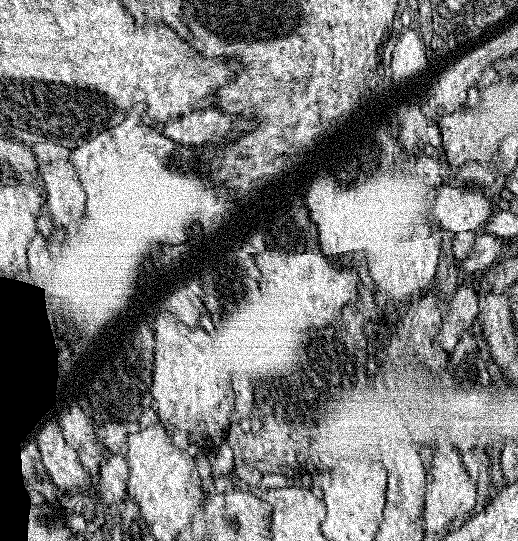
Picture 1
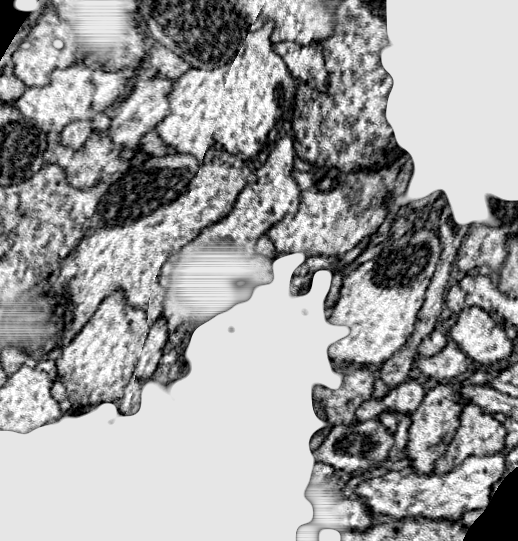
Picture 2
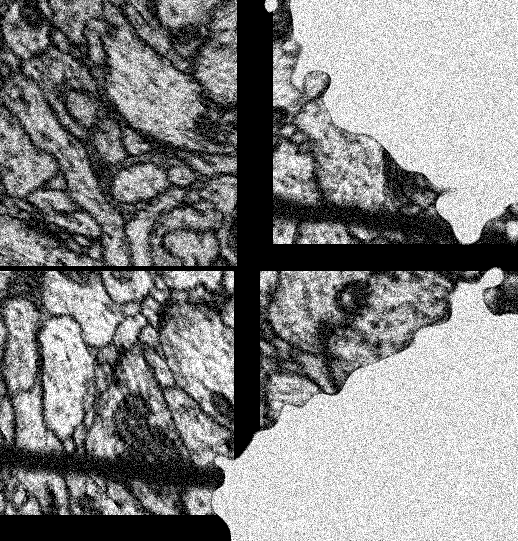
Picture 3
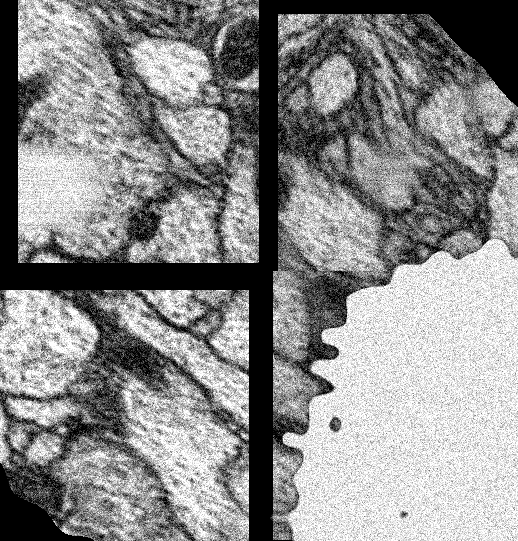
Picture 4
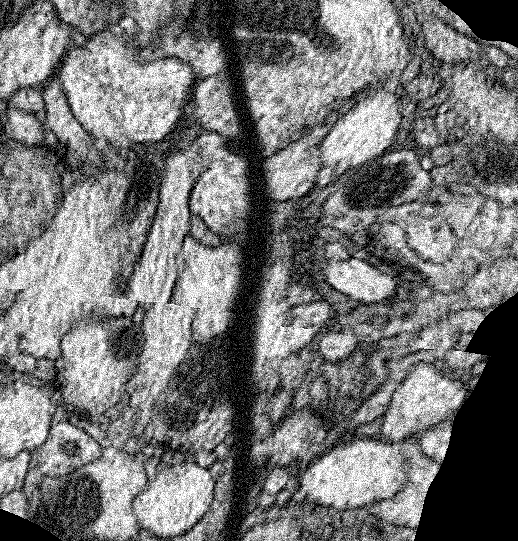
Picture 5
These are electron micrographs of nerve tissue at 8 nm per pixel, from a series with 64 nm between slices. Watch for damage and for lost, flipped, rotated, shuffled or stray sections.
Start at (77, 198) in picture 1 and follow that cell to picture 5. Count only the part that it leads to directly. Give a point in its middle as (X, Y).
(70, 133)

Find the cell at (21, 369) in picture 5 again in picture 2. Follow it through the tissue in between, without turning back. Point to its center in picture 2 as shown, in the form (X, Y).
(12, 358)

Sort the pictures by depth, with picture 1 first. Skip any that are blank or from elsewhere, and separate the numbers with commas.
1, 2, 3, 4, 5

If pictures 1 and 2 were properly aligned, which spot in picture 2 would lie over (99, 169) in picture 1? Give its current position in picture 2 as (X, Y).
(205, 96)

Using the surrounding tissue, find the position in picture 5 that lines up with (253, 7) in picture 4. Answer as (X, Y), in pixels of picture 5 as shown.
(423, 183)

